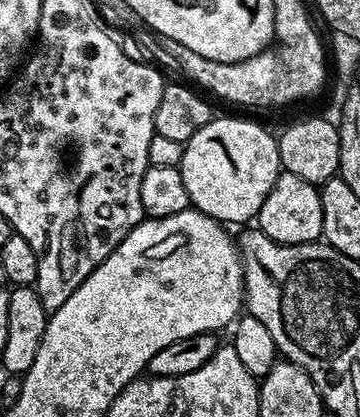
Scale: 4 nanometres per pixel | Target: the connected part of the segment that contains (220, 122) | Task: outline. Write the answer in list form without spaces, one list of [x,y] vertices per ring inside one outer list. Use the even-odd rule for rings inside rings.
[[[212,117],[183,144],[178,169],[194,210],[224,225],[247,225],[258,216],[261,205],[265,205],[265,197],[269,197],[281,173],[279,144],[274,134],[270,135],[251,119]]]

